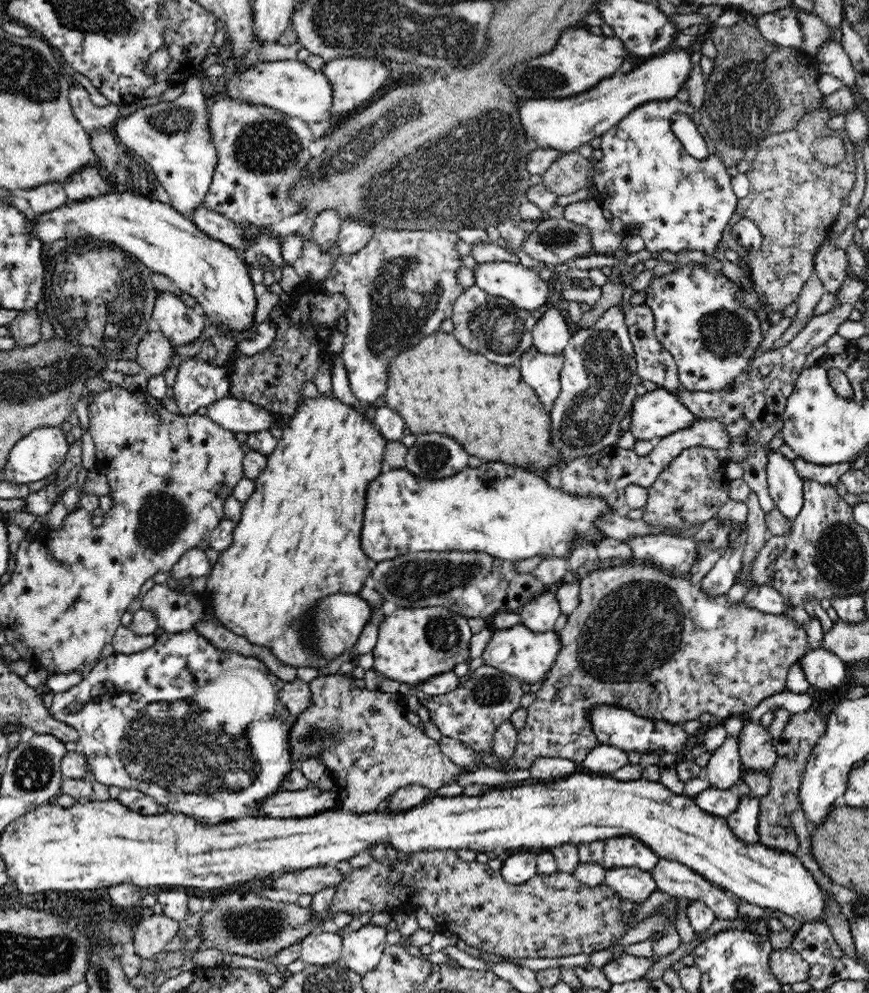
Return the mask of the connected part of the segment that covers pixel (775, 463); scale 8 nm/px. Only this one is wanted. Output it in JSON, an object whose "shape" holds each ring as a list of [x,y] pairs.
{"shape":[[[767,450],[767,483],[775,508],[790,521],[802,510],[803,480],[794,463],[782,456],[780,450]]]}

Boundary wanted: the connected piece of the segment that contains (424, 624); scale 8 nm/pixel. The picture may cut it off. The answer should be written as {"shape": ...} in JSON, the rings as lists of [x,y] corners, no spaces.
{"shape":[[[427,606],[424,608],[400,608],[390,615],[383,617],[379,625],[378,642],[372,650],[374,656],[373,670],[380,676],[409,685],[420,685],[430,678],[446,672],[463,669],[464,664],[470,661],[470,640],[474,636],[468,626],[468,618],[452,612],[441,606]]]}

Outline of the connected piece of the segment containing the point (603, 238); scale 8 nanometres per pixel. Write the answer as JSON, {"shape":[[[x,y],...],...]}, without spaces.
{"shape":[[[594,198],[568,204],[563,218],[588,229],[590,242],[597,254],[614,255],[623,252],[627,233],[620,235],[612,231],[611,222],[604,218],[603,208]]]}

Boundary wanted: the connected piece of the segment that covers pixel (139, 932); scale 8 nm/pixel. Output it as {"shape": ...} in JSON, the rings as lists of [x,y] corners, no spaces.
{"shape":[[[154,914],[142,919],[133,934],[135,953],[143,959],[155,959],[155,955],[162,952],[176,932],[181,930],[178,923],[164,914]]]}

